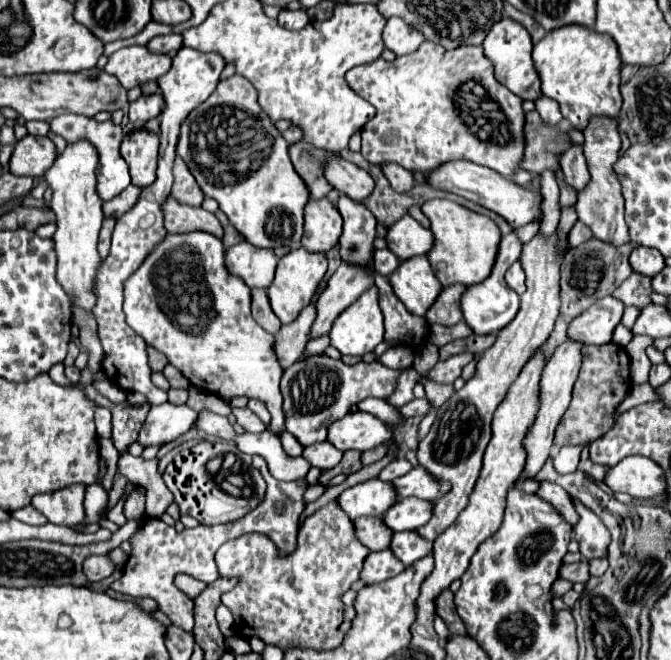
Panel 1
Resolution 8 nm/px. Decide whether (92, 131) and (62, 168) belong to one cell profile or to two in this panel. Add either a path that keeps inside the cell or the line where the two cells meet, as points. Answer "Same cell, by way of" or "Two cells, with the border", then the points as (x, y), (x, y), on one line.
Two cells, with the border (67, 144), (76, 143), (80, 140), (87, 140), (98, 151), (99, 166), (96, 174), (96, 190), (98, 196), (100, 196), (100, 198), (103, 201)

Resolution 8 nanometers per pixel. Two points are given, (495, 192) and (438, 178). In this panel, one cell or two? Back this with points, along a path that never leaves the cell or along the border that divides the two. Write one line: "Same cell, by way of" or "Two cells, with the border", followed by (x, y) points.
Same cell, by way of (467, 184)

